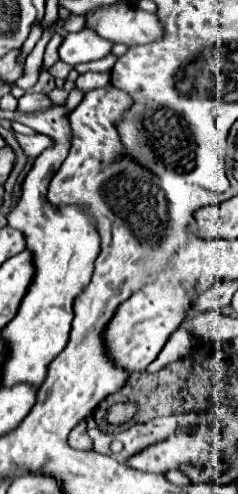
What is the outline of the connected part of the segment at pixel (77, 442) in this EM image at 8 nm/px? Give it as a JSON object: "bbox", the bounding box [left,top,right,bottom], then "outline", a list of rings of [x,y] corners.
{"bbox":[70,420,92,448],"outline":[[[80,420],[70,432],[70,446],[74,448],[90,448],[92,440],[86,434],[86,420]]]}

